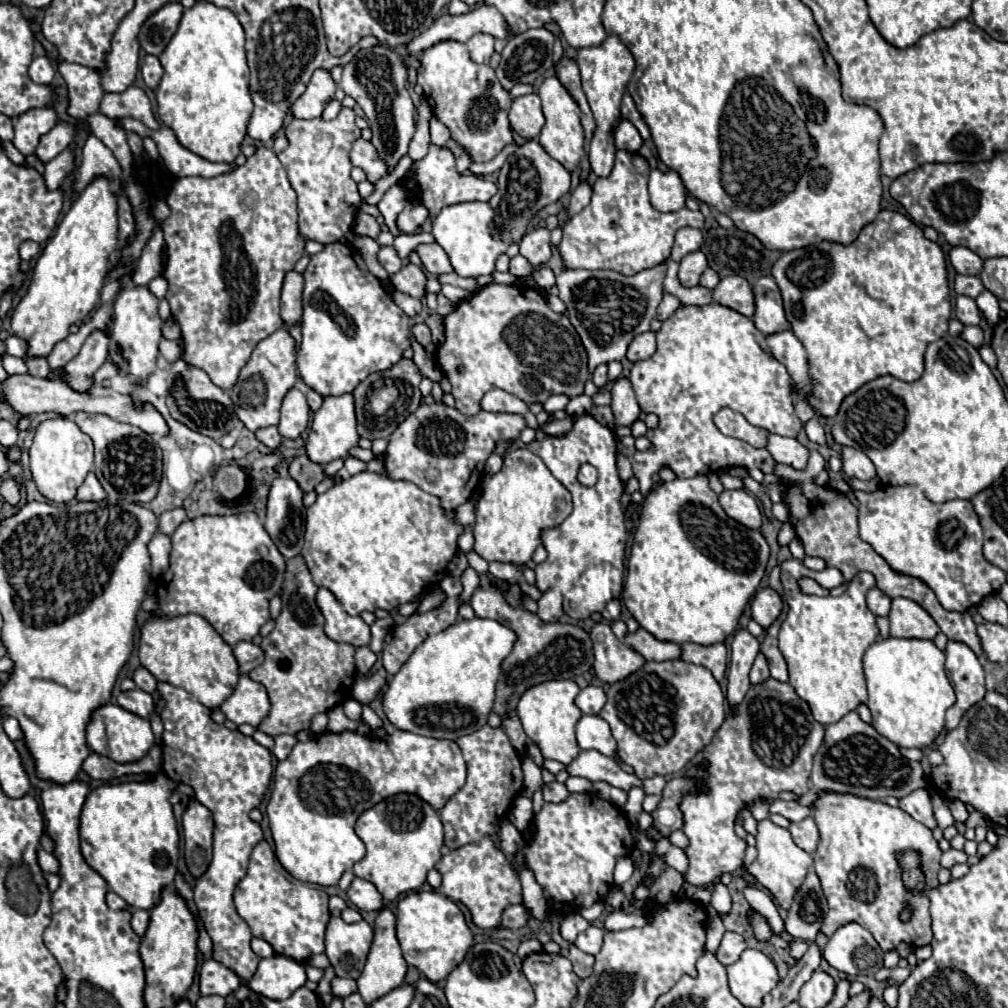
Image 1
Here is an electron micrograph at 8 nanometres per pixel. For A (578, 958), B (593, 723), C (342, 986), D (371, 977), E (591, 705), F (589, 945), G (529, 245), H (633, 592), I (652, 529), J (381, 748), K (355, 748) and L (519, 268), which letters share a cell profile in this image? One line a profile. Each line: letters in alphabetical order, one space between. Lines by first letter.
A
B
C
D
E
F
G
H I
J K
L

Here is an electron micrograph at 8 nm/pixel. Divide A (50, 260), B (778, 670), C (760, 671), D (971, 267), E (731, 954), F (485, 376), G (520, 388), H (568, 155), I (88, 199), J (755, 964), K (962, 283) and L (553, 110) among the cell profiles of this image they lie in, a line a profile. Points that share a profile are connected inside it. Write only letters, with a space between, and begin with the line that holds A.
A I
B
C
D
E
F G
H L
J
K

